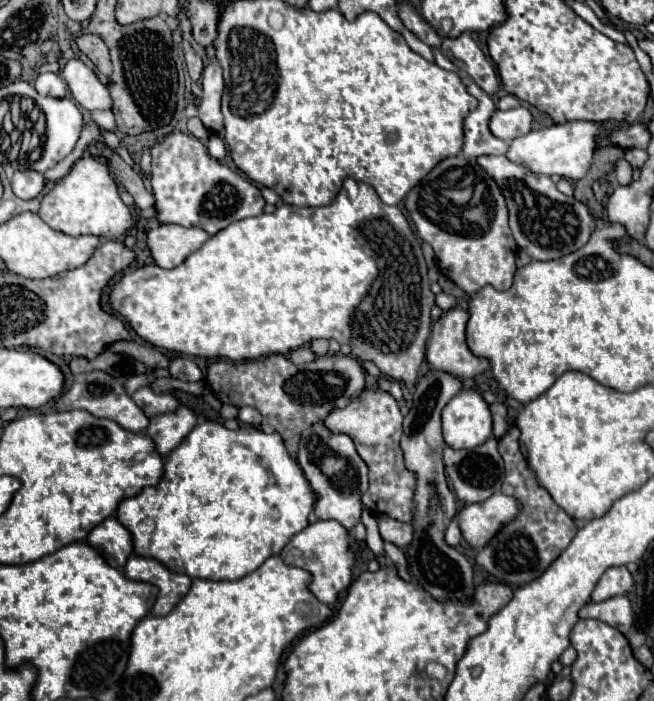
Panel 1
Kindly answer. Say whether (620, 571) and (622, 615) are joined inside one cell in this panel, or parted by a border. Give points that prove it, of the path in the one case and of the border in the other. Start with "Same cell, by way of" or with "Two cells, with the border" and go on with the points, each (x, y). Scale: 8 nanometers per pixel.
Two cells, with the border (590, 601), (603, 602), (603, 600), (608, 600), (609, 598), (614, 598), (615, 596), (629, 595)

